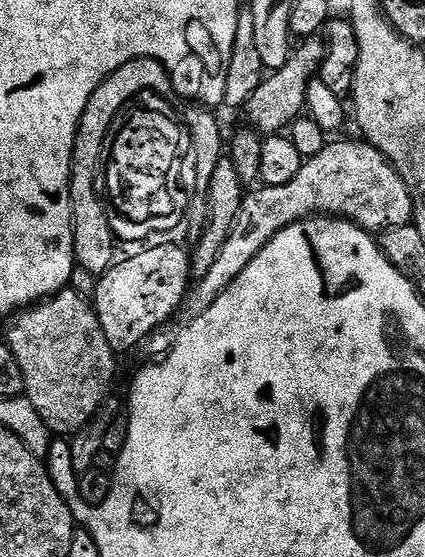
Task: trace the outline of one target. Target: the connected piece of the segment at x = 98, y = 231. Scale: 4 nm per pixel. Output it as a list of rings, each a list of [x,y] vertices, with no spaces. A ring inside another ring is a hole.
[[[140,57],[131,63],[123,63],[119,71],[115,71],[106,81],[99,83],[95,95],[87,103],[81,116],[81,122],[73,144],[73,162],[71,163],[71,179],[69,194],[73,208],[73,256],[80,268],[95,274],[106,273],[109,266],[114,264],[113,237],[115,231],[105,218],[105,204],[97,192],[97,168],[101,166],[101,148],[105,142],[111,123],[132,97],[140,93],[157,93],[167,103],[178,100],[177,87],[168,69],[153,57]]]

